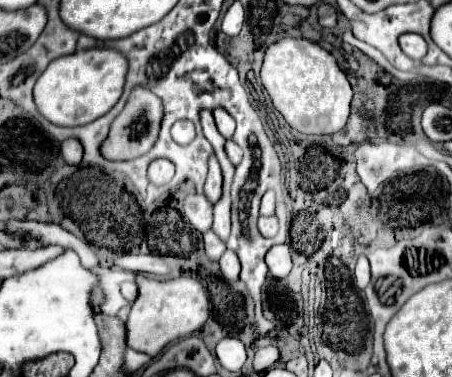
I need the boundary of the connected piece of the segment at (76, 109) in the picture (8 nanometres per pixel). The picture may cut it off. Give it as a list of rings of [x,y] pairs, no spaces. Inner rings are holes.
[[[85,49],[49,63],[33,89],[37,111],[53,125],[81,127],[105,115],[121,97],[125,83],[125,57],[115,49]]]

